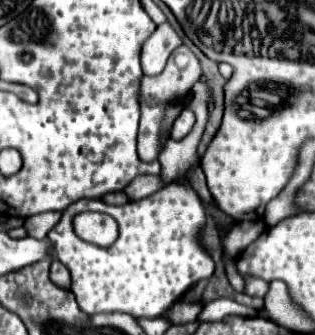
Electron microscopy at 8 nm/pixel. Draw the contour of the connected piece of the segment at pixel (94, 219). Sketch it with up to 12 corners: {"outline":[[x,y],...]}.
{"outline":[[79,214],[79,238],[97,246],[117,240],[117,222],[107,214]]}

